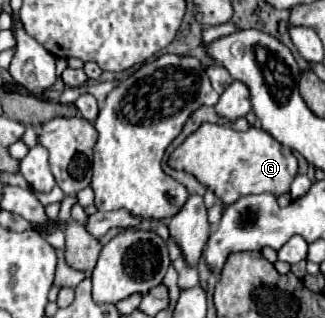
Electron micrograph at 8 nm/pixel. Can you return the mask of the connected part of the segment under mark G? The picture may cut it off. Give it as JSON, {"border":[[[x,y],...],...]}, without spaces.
{"border":[[[205,123],[193,135],[189,135],[169,157],[173,169],[193,173],[199,183],[211,189],[223,205],[245,195],[273,193],[275,197],[289,193],[289,185],[297,175],[297,157],[291,149],[285,149],[277,139],[265,133],[261,127],[249,131],[235,131],[229,125]]]}

